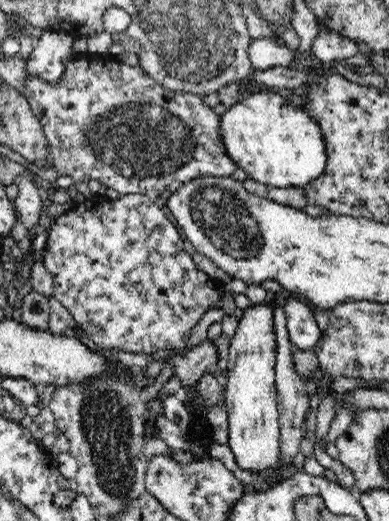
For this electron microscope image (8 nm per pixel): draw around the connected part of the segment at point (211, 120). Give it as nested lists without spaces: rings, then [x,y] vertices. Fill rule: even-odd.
[[[109,52],[104,54],[91,53],[88,56],[78,56],[72,58],[64,68],[62,74],[63,80],[60,83],[50,85],[46,81],[40,81],[38,76],[32,76],[28,73],[26,79],[24,97],[29,102],[30,108],[33,110],[34,116],[40,121],[40,127],[44,131],[44,139],[46,139],[46,168],[55,168],[59,176],[71,176],[75,183],[88,182],[89,180],[99,180],[104,187],[114,188],[120,195],[146,195],[153,203],[160,207],[164,206],[170,195],[176,192],[182,184],[189,180],[204,175],[214,175],[216,177],[225,177],[234,174],[234,170],[238,168],[238,164],[230,159],[224,151],[224,141],[220,139],[220,115],[218,115],[212,107],[206,105],[202,97],[194,95],[192,92],[173,92],[164,88],[158,82],[155,82],[140,65],[130,66],[124,65],[120,58],[111,55]]]

